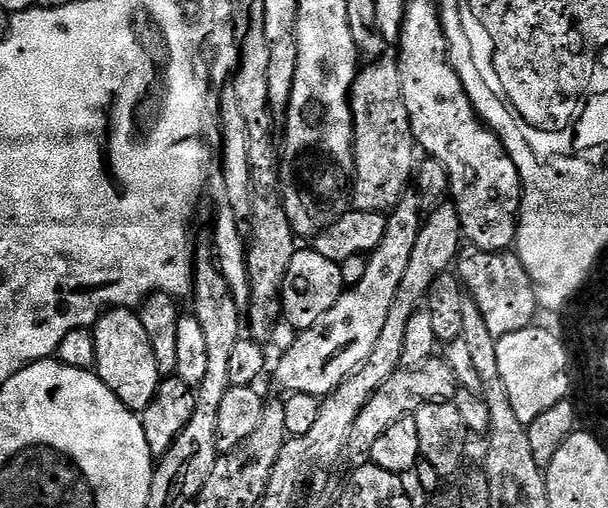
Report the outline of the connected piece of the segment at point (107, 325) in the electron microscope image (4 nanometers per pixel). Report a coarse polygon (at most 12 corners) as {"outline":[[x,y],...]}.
{"outline":[[138,311],[93,325],[94,371],[136,414],[159,389]]}

